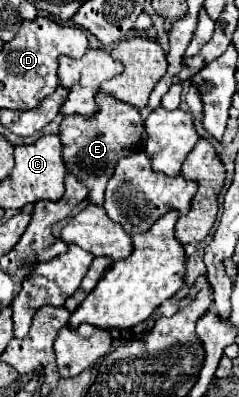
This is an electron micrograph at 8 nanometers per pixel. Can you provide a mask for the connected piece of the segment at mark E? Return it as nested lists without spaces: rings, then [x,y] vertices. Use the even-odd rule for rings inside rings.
[[[97,94],[97,106],[99,110],[95,116],[65,116],[59,126],[59,136],[63,142],[63,160],[67,164],[67,172],[75,174],[90,190],[90,200],[103,206],[105,186],[109,178],[113,176],[115,164],[119,158],[133,154],[135,150],[145,148],[145,126],[141,120],[139,110],[131,108],[129,104],[123,104],[121,100],[115,100],[107,94]],[[87,172],[99,172],[99,195],[97,195],[97,176]]]

